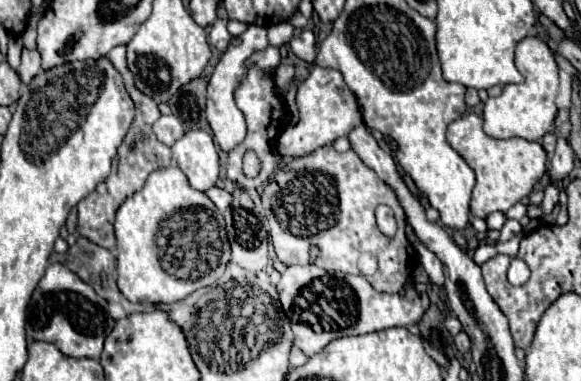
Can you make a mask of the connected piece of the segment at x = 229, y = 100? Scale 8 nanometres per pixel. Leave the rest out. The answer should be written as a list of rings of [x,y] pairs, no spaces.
[[[249,25],[249,29],[243,35],[231,39],[227,51],[223,53],[219,65],[215,67],[215,71],[209,79],[209,87],[207,87],[207,121],[209,121],[209,125],[213,129],[213,135],[215,135],[219,147],[223,151],[231,151],[235,145],[239,145],[243,141],[245,123],[243,123],[241,111],[235,107],[233,91],[235,91],[235,87],[239,87],[239,83],[243,81],[243,75],[247,73],[247,67],[245,67],[247,57],[251,57],[259,49],[265,49],[267,45],[269,45],[267,29],[259,27],[259,25]]]

